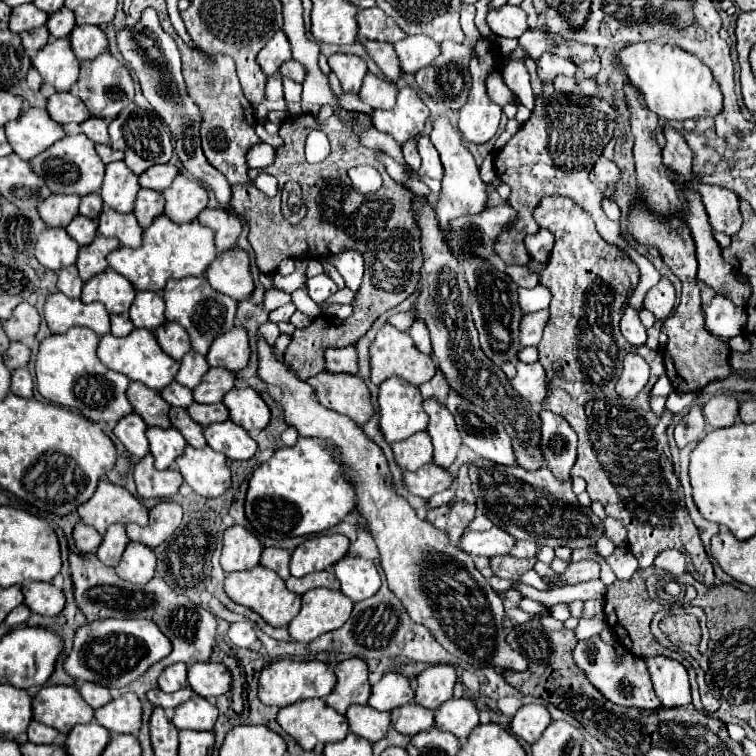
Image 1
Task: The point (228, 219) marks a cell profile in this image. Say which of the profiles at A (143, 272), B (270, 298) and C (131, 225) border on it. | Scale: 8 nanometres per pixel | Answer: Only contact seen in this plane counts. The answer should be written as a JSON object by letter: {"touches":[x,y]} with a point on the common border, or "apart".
{"A":{"touches":[213,233]},"B":"apart","C":"apart"}

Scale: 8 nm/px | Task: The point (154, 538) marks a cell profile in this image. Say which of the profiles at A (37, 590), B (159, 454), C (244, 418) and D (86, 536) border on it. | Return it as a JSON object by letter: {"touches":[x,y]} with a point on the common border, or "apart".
{"A":"apart","B":"apart","C":"apart","D":"apart"}

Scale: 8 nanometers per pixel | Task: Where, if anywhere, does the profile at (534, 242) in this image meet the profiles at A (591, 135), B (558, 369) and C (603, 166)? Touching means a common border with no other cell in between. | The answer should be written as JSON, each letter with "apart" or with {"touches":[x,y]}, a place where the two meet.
{"A":{"touches":[531,234]},"B":{"touches":[554,242]},"C":"apart"}

